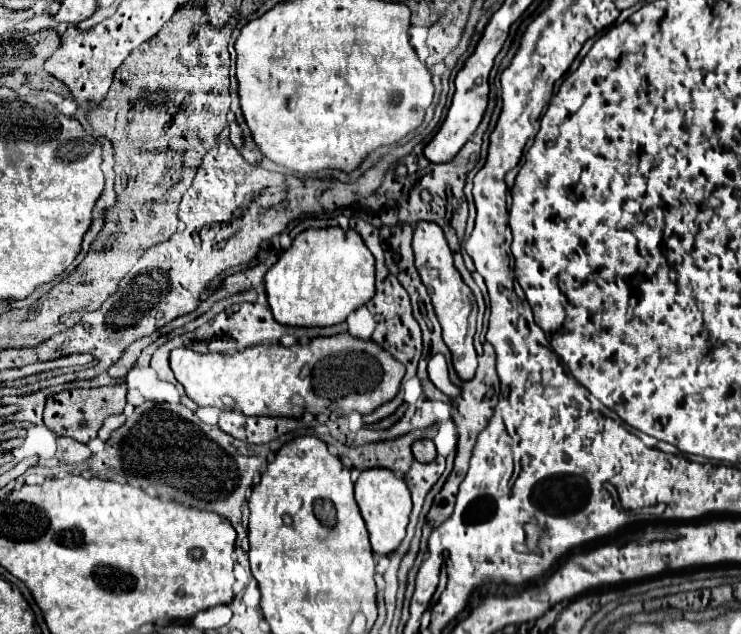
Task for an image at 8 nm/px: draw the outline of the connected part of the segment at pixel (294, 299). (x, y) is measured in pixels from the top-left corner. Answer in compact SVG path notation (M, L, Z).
M340 226L298 234L290 250L284 250L264 278L274 320L298 328L322 328L344 322L350 312L372 300L376 292L374 282L376 268L372 252L358 232L342 230Z

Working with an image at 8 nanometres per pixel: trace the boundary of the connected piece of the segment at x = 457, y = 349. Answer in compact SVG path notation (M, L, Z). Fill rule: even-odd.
M418 222L416 230L414 230L412 246L414 246L414 256L416 256L416 268L432 298L436 316L438 316L442 332L444 332L444 342L452 352L452 366L454 366L456 374L460 376L460 380L472 380L472 376L476 372L476 350L472 346L472 338L476 332L474 294L460 278L460 272L454 268L452 252L448 248L448 242L444 240L444 234L440 232L438 224Z

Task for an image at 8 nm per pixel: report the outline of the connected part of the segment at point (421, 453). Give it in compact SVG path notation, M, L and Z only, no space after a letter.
M418 440L418 442L414 442L412 452L414 452L414 458L418 462L424 462L424 464L428 464L428 462L432 462L436 458L436 446L434 446L432 440Z

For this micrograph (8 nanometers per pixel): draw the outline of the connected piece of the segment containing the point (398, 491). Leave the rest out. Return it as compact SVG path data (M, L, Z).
M370 468L360 472L354 490L356 490L356 502L360 506L362 518L370 532L370 544L374 554L380 556L392 554L406 536L406 526L412 512L412 500L406 482L400 480L394 472L388 472L384 468Z

